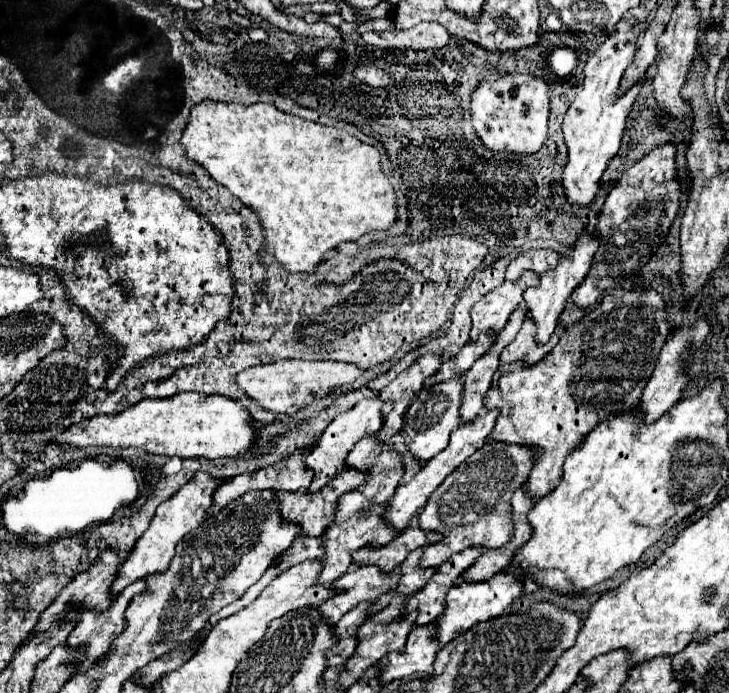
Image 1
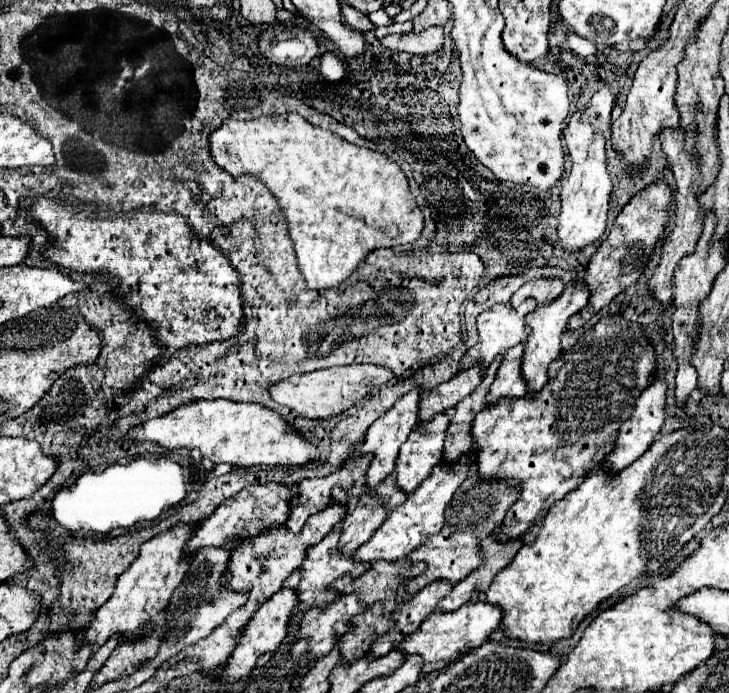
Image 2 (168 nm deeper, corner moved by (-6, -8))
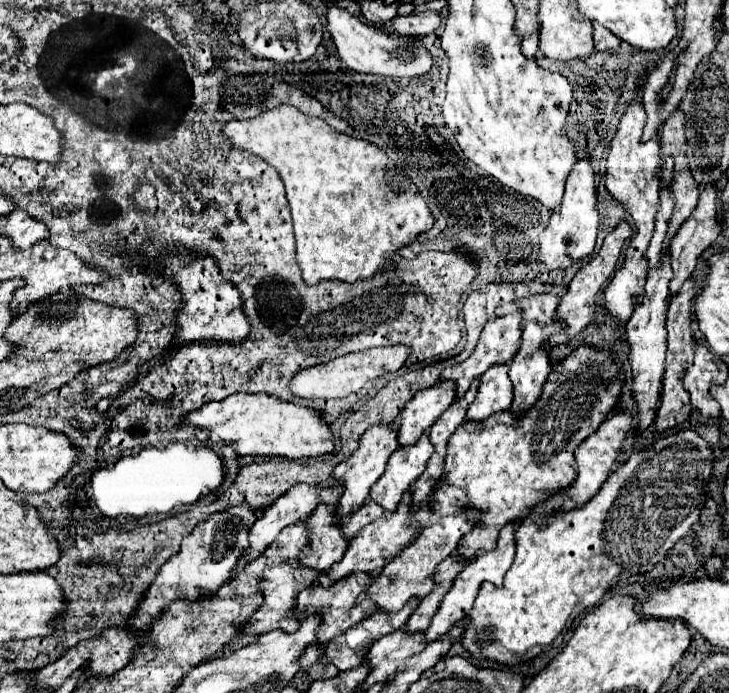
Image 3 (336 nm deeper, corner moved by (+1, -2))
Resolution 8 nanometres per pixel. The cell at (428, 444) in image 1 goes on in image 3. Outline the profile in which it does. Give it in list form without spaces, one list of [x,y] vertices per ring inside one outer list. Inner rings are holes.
[[[428,434],[416,442],[416,446],[398,446],[386,464],[386,472],[372,486],[370,498],[386,510],[394,510],[402,494],[424,472],[428,458],[432,456],[432,442]]]

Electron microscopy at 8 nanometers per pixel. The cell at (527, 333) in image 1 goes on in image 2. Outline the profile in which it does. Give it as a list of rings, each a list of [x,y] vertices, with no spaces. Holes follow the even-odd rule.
[[[519,344],[519,348],[509,348],[503,354],[503,362],[497,370],[497,378],[491,384],[491,390],[487,394],[487,406],[497,404],[501,398],[527,396],[527,388],[519,374],[519,362],[523,358],[523,348],[525,348],[525,344]]]

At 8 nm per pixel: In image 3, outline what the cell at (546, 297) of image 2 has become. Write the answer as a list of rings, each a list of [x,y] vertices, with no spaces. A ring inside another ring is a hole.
[[[530,294],[528,298],[522,298],[520,302],[510,302],[508,306],[498,306],[494,314],[504,316],[514,310],[520,310],[524,322],[536,320],[538,324],[548,324],[554,318],[558,300],[560,298],[554,294]]]

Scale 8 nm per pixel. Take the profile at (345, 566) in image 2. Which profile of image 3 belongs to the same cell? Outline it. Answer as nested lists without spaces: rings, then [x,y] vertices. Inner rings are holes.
[[[298,558],[282,562],[274,568],[266,568],[260,576],[260,588],[262,588],[262,594],[264,594],[264,604],[250,618],[250,622],[244,626],[246,632],[262,634],[262,632],[270,632],[270,630],[276,630],[276,628],[286,630],[286,632],[294,632],[302,624],[302,620],[296,618],[296,614],[292,614],[292,610],[296,610],[296,594],[302,588],[308,588],[316,578],[318,578],[318,574],[314,570],[304,570],[300,566]]]

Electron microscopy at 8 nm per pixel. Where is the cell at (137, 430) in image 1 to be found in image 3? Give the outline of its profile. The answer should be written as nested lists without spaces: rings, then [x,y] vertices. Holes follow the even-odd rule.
[[[236,392],[220,402],[206,402],[182,416],[182,424],[202,428],[214,444],[236,446],[240,456],[280,456],[288,460],[318,458],[334,450],[334,436],[314,408],[282,402],[268,394]]]

